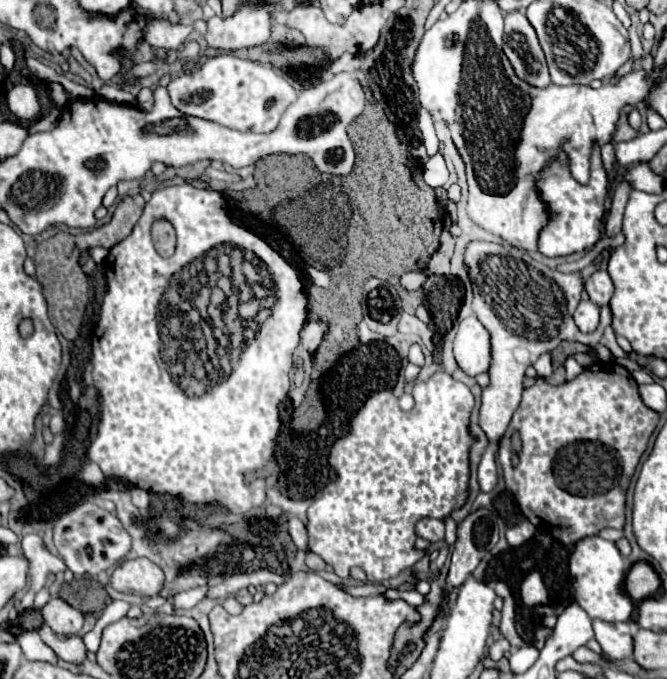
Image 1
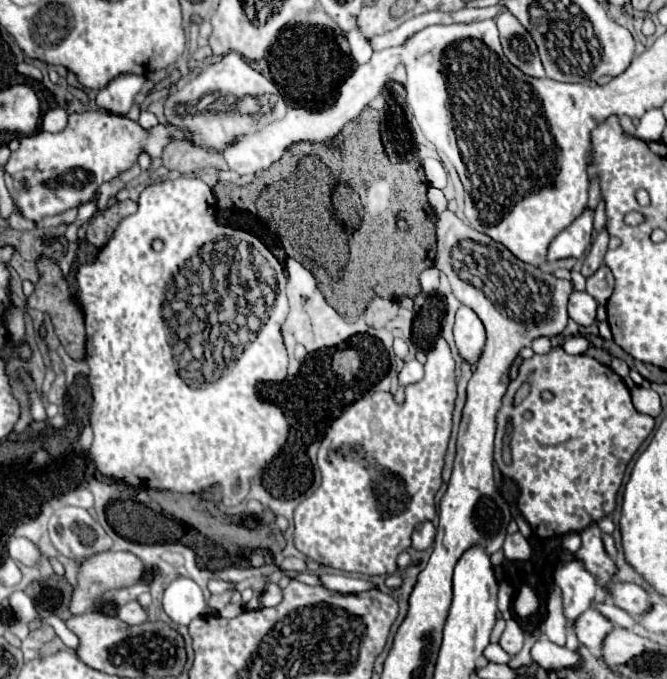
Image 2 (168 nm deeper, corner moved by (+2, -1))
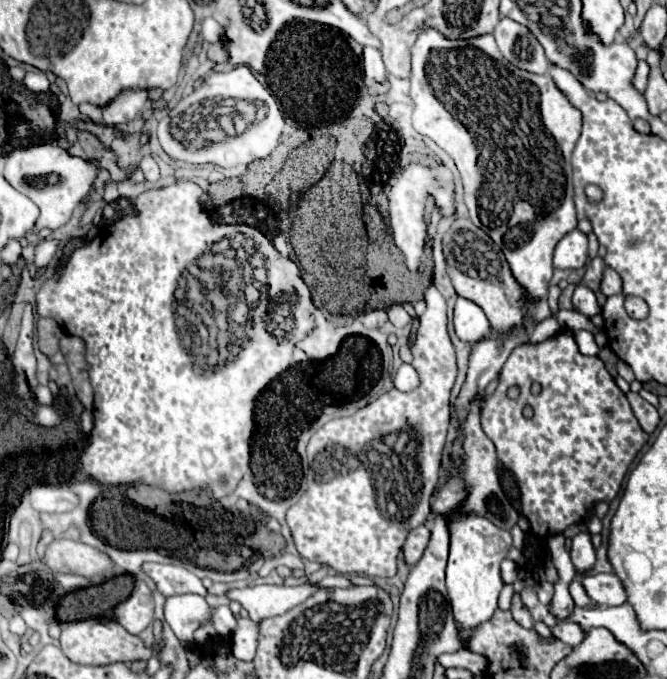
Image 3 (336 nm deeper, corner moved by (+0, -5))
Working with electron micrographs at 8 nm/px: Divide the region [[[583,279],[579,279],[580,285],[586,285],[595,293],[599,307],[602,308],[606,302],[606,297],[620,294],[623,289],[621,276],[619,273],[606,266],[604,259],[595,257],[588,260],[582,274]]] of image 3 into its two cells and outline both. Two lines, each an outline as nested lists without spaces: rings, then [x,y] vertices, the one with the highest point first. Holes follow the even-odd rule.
[[[597,256],[589,259],[588,264],[586,264],[585,269],[582,271],[582,274],[585,273],[585,277],[578,281],[580,285],[586,285],[595,293],[600,308],[602,308],[606,302],[606,295],[603,295],[600,290],[605,267],[606,263],[603,258]]]
[[[606,266],[600,284],[600,290],[603,295],[606,295],[606,297],[611,297],[613,295],[620,294],[622,289],[623,285],[619,273],[617,273],[615,269]]]

